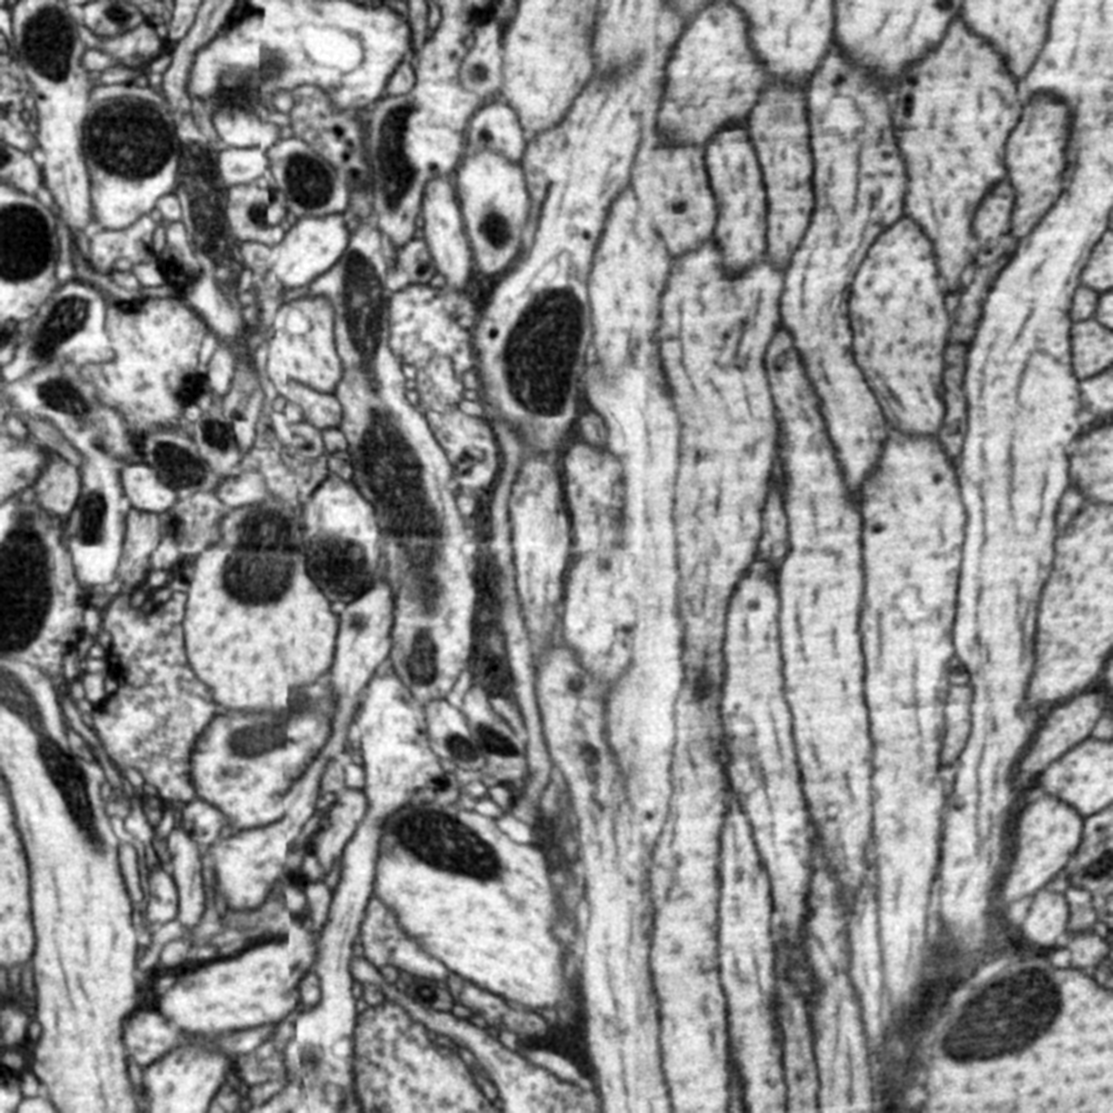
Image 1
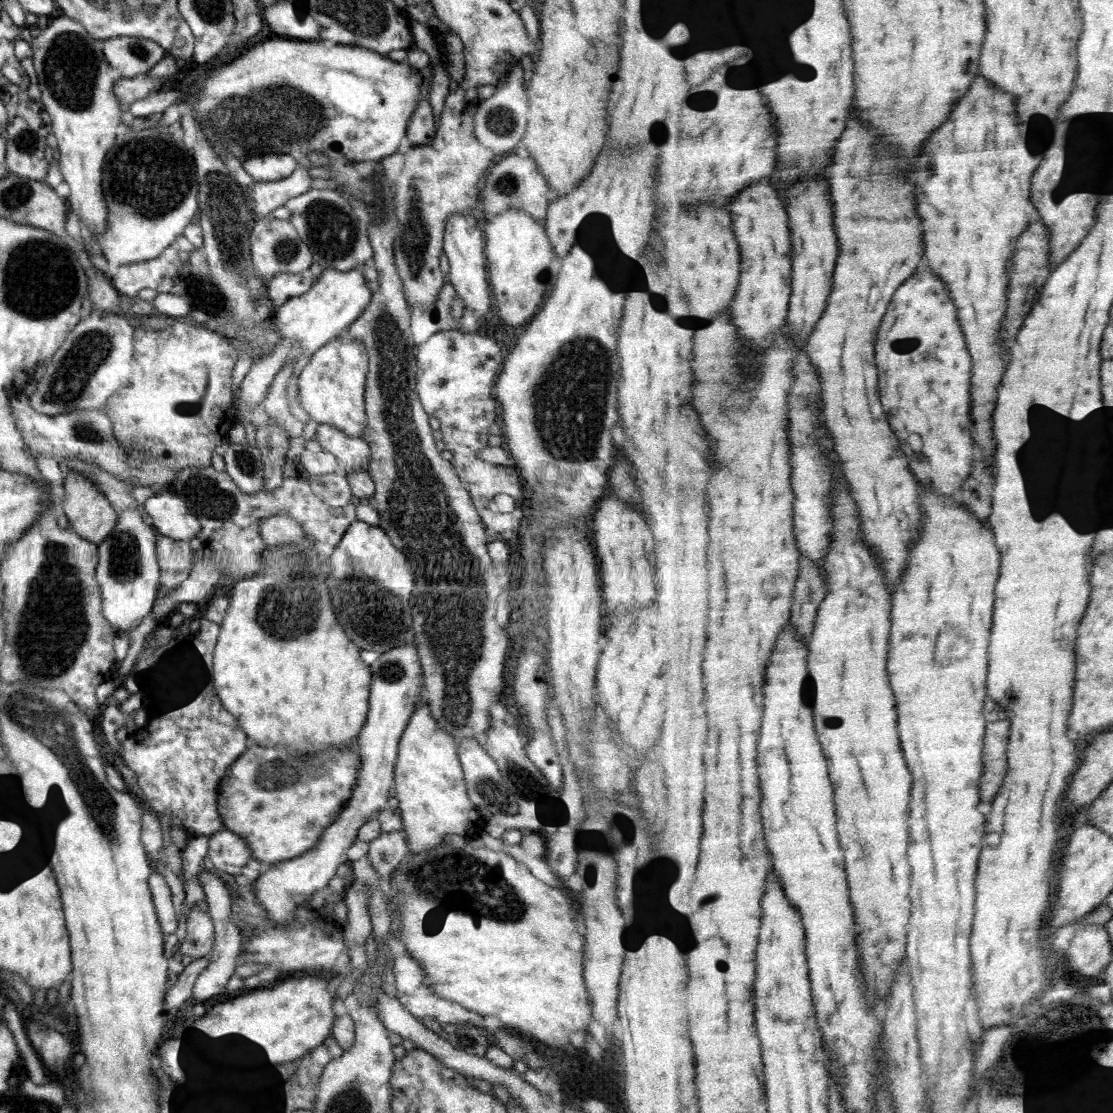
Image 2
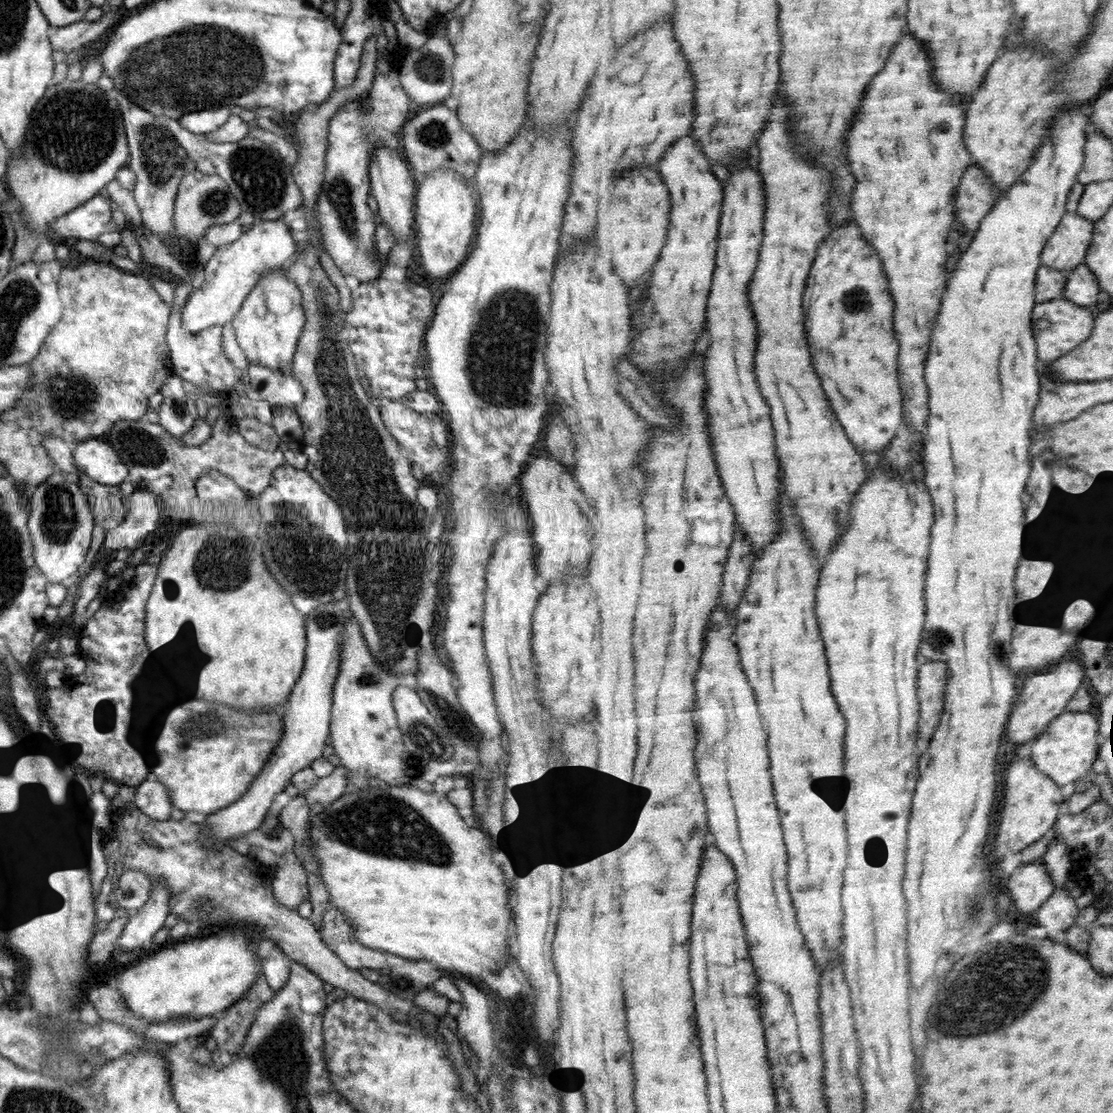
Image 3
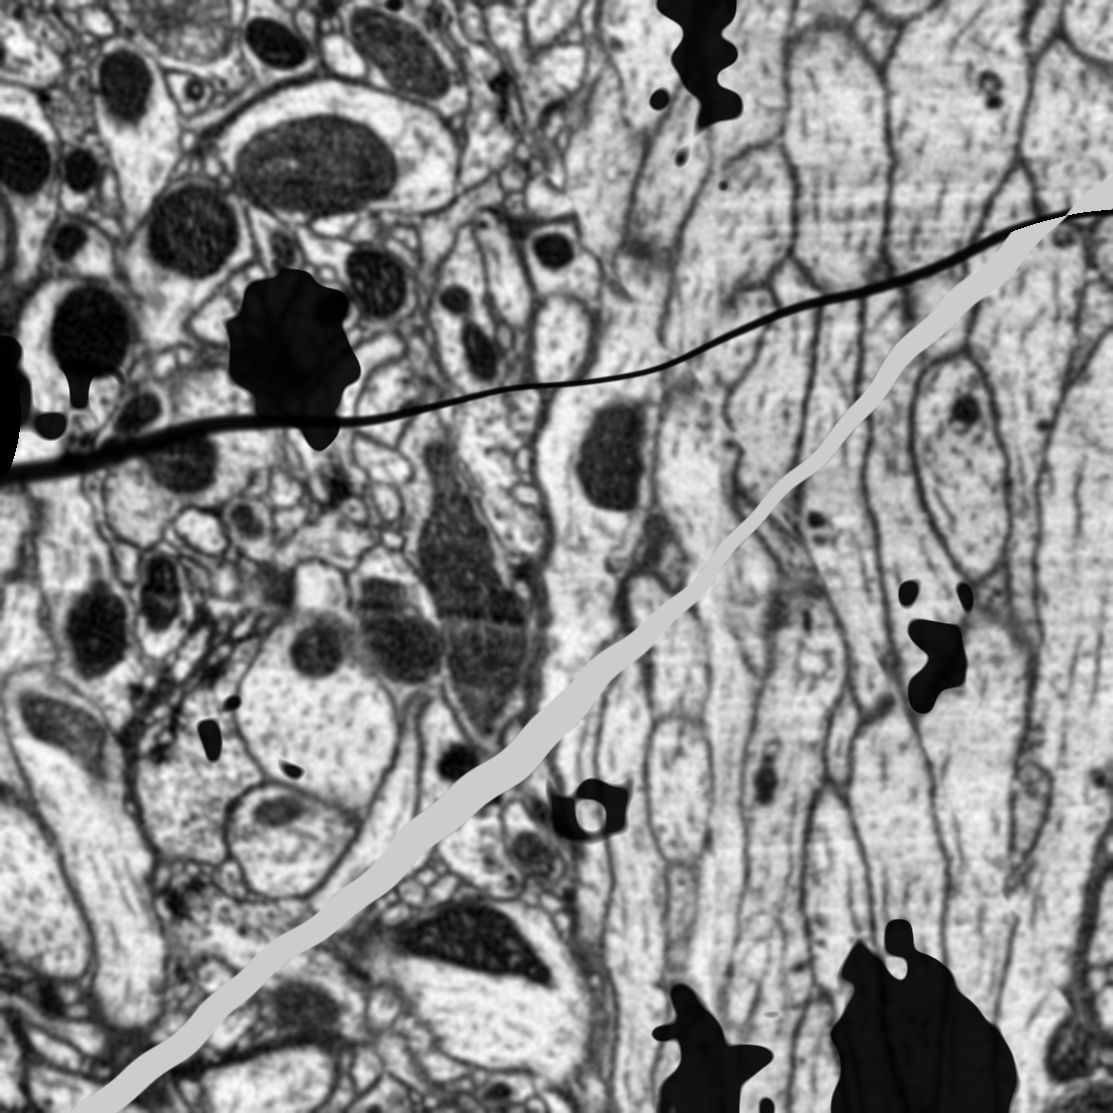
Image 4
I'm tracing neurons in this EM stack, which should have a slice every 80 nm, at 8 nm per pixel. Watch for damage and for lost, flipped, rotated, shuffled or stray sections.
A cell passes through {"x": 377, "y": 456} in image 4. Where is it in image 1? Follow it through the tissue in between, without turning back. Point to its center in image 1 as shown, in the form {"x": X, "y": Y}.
{"x": 323, "y": 410}

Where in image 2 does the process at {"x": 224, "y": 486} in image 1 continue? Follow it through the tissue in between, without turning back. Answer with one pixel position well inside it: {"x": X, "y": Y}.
{"x": 278, "y": 530}

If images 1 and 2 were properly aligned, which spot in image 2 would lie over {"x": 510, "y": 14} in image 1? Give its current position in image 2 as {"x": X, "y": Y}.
{"x": 534, "y": 61}

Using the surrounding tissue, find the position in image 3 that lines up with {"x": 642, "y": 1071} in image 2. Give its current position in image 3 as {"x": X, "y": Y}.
{"x": 578, "y": 1017}

